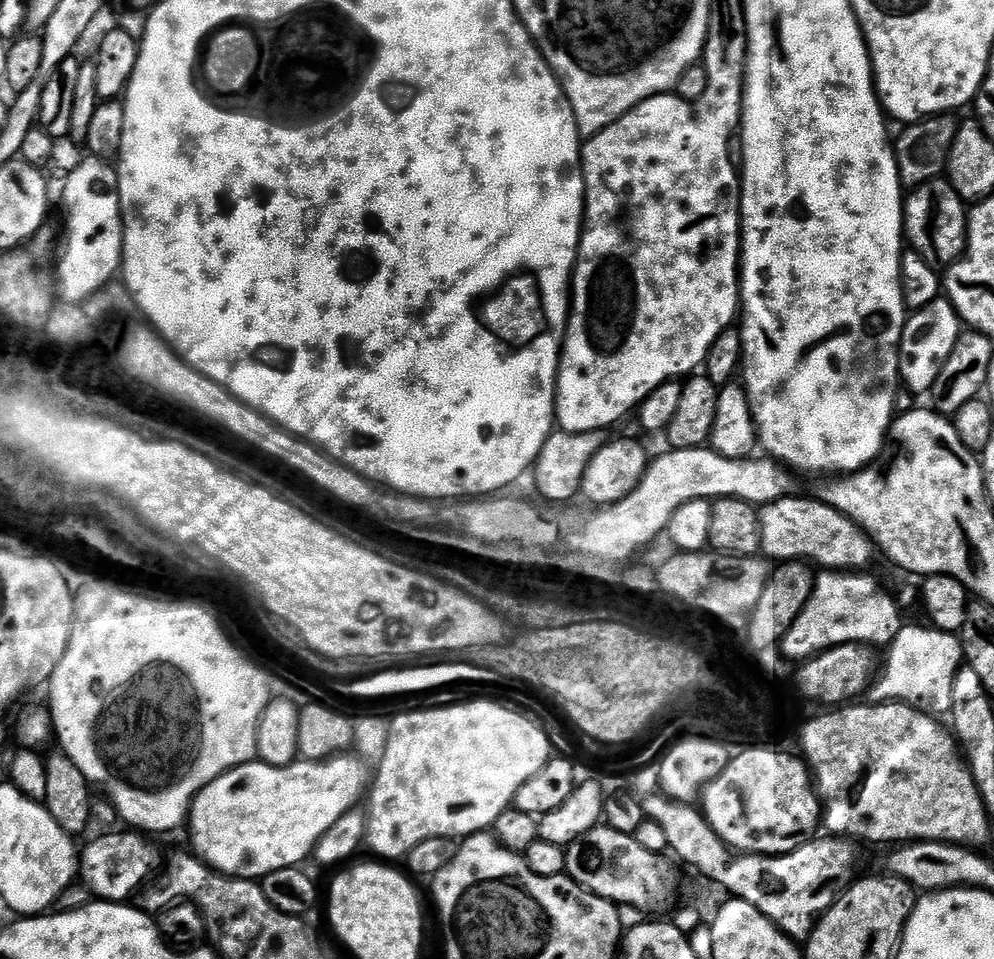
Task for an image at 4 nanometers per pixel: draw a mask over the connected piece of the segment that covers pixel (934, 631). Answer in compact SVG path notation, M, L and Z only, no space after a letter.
M908 623L901 625L898 634L887 647L882 676L875 677L869 683L866 692L869 703L908 704L934 718L949 713L953 682L964 662L962 642L953 632L925 626Z

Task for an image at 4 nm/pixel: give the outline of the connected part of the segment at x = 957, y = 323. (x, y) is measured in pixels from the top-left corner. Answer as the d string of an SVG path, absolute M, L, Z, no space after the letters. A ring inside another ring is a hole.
M947 298L930 302L925 308L915 309L905 319L900 335L900 378L903 387L913 394L928 394L961 333L961 318Z

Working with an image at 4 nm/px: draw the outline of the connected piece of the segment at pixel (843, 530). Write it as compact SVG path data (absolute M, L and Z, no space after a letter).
M788 494L772 504L763 505L759 509L759 514L760 546L763 555L769 561L803 561L820 570L864 570L872 560L872 552L874 553L872 539L852 519L842 515L839 510L819 498L803 500L800 496Z

